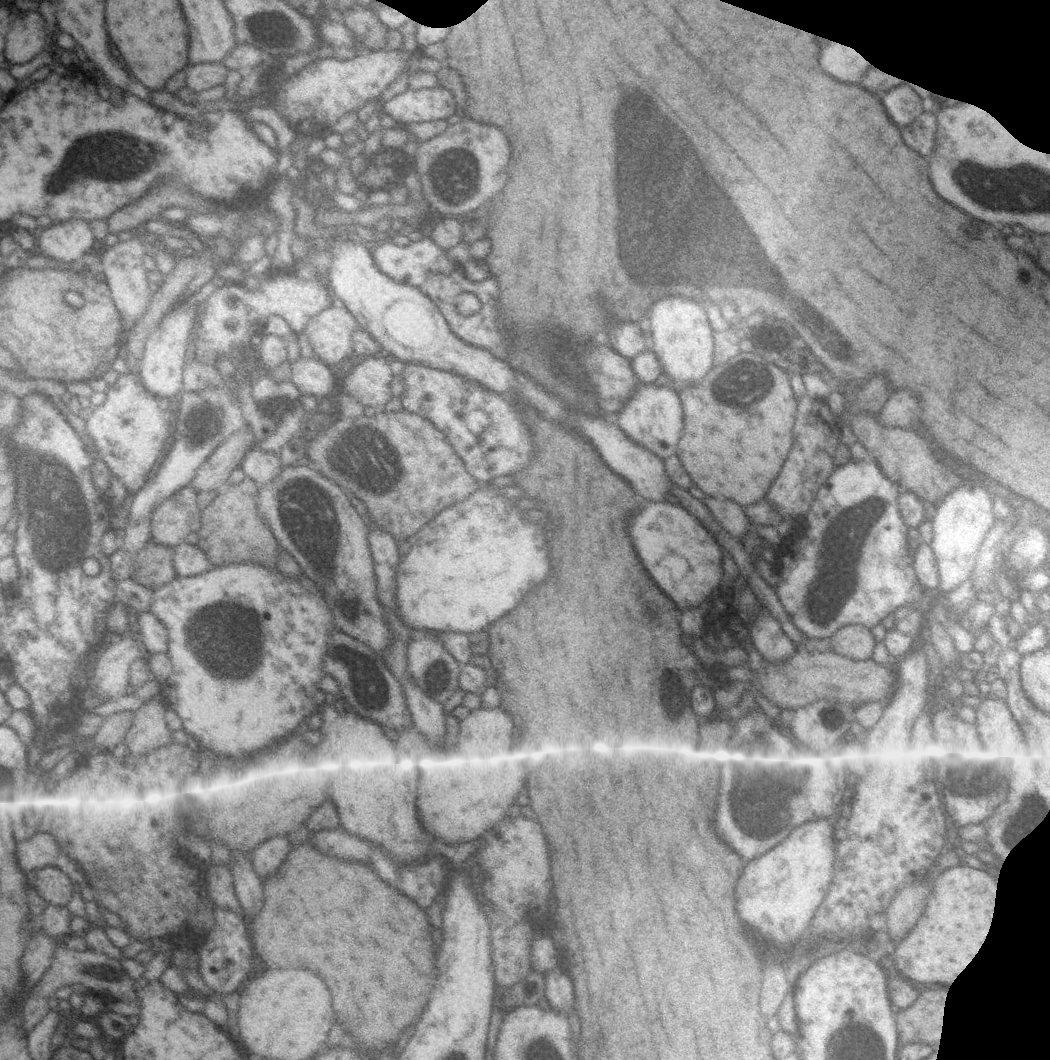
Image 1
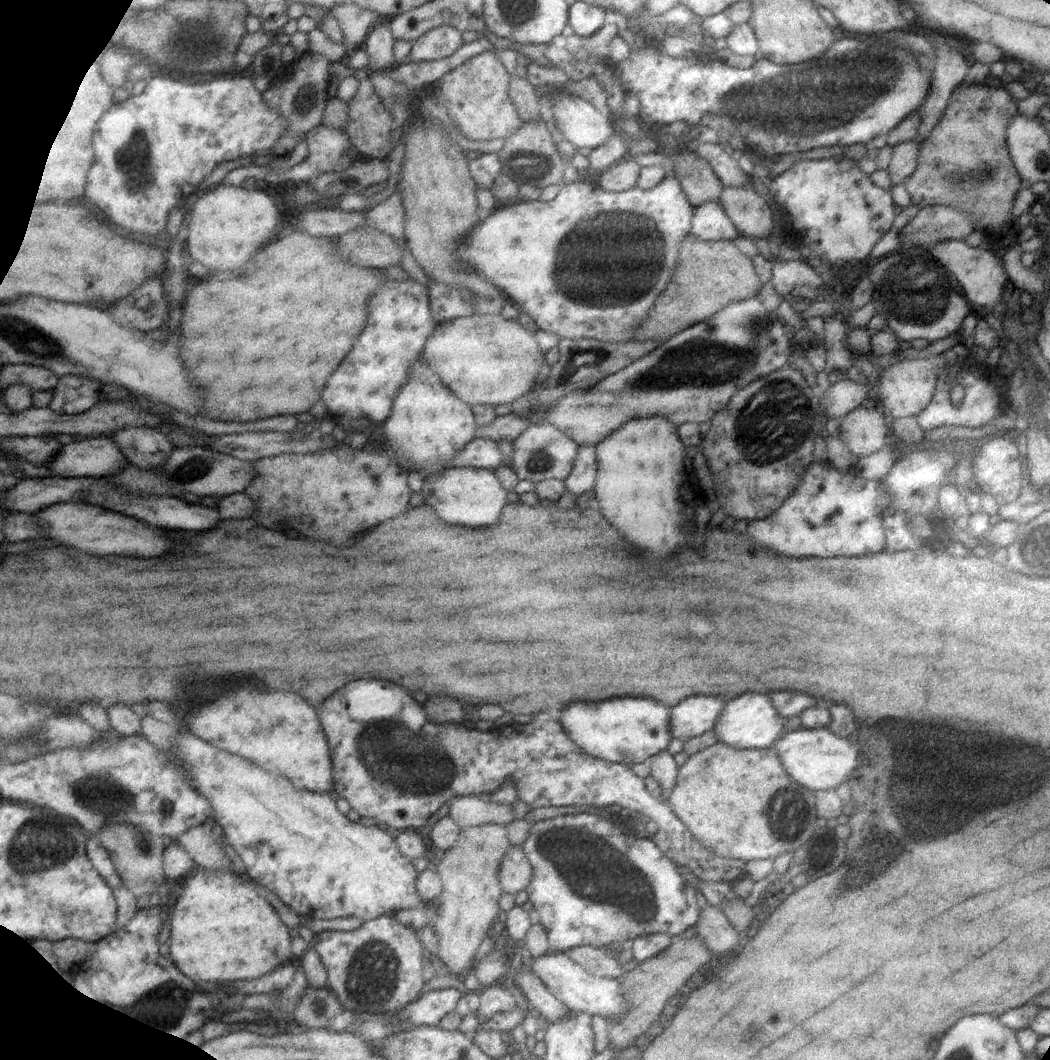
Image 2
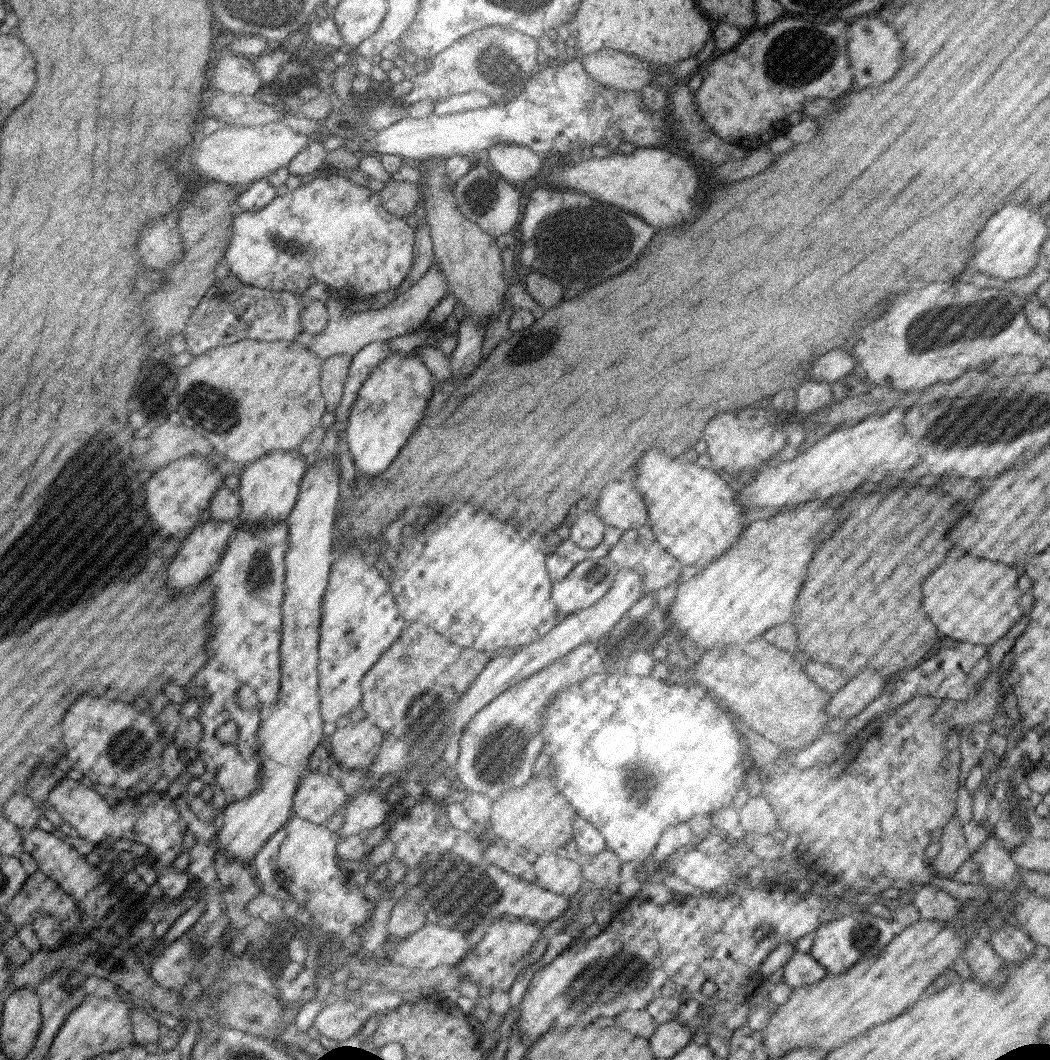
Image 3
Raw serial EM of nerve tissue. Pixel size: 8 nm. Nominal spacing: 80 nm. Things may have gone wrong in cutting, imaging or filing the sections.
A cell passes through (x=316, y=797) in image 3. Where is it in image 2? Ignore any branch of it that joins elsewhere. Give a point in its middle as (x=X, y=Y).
(x=906, y=387)

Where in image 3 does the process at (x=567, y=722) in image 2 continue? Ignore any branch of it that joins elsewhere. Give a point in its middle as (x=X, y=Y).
(x=391, y=402)

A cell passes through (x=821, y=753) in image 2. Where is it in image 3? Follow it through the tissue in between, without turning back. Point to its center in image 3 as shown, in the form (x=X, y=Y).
(x=179, y=493)

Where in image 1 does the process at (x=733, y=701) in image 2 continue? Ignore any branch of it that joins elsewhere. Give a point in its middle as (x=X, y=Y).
(x=652, y=419)

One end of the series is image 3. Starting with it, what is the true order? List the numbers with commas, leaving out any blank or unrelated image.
3, 1, 2

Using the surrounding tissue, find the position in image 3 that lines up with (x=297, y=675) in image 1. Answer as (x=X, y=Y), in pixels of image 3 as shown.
(x=652, y=702)

